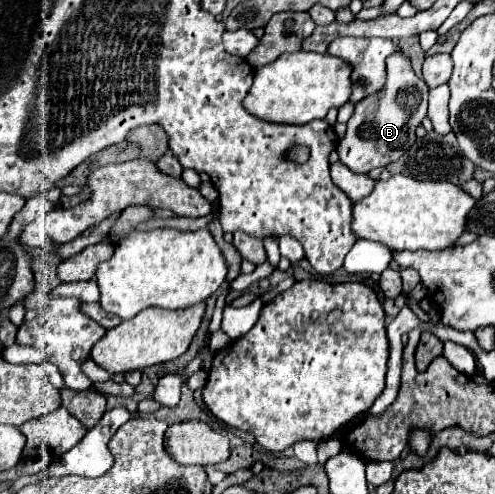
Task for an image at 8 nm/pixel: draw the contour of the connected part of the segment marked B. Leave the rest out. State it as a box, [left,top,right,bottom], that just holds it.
[339,51,427,173]

